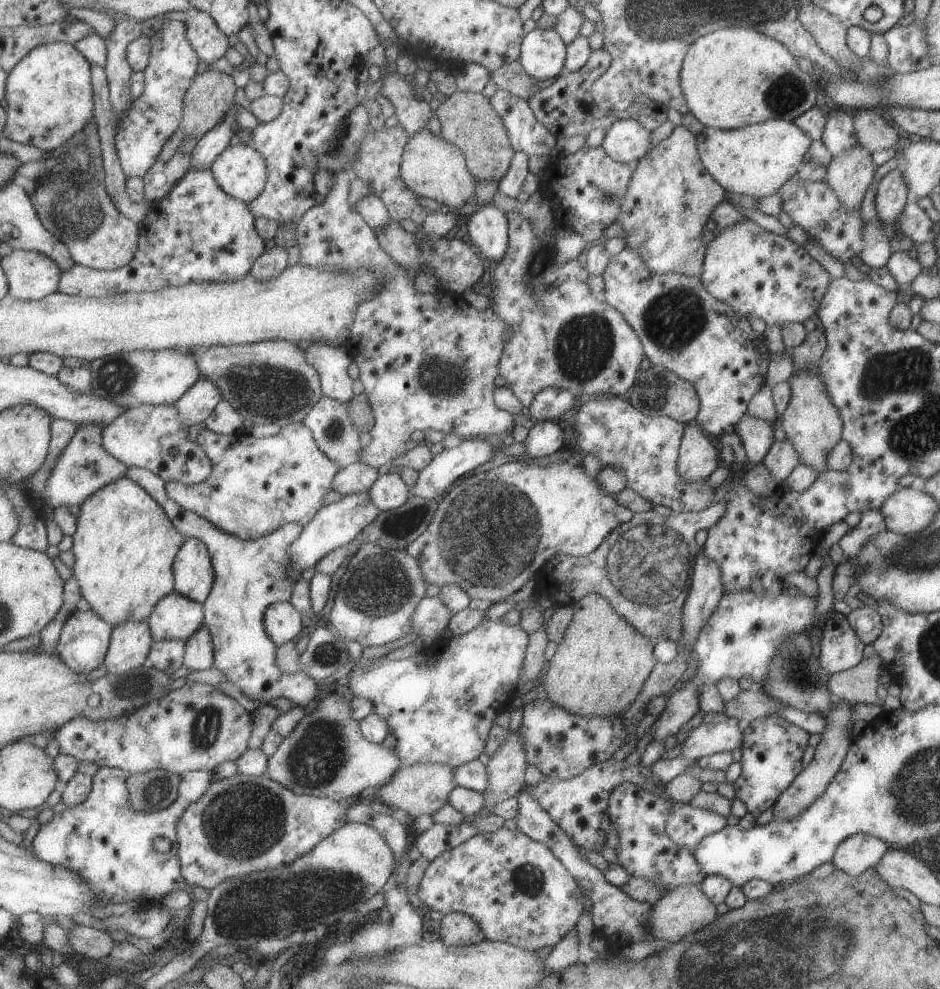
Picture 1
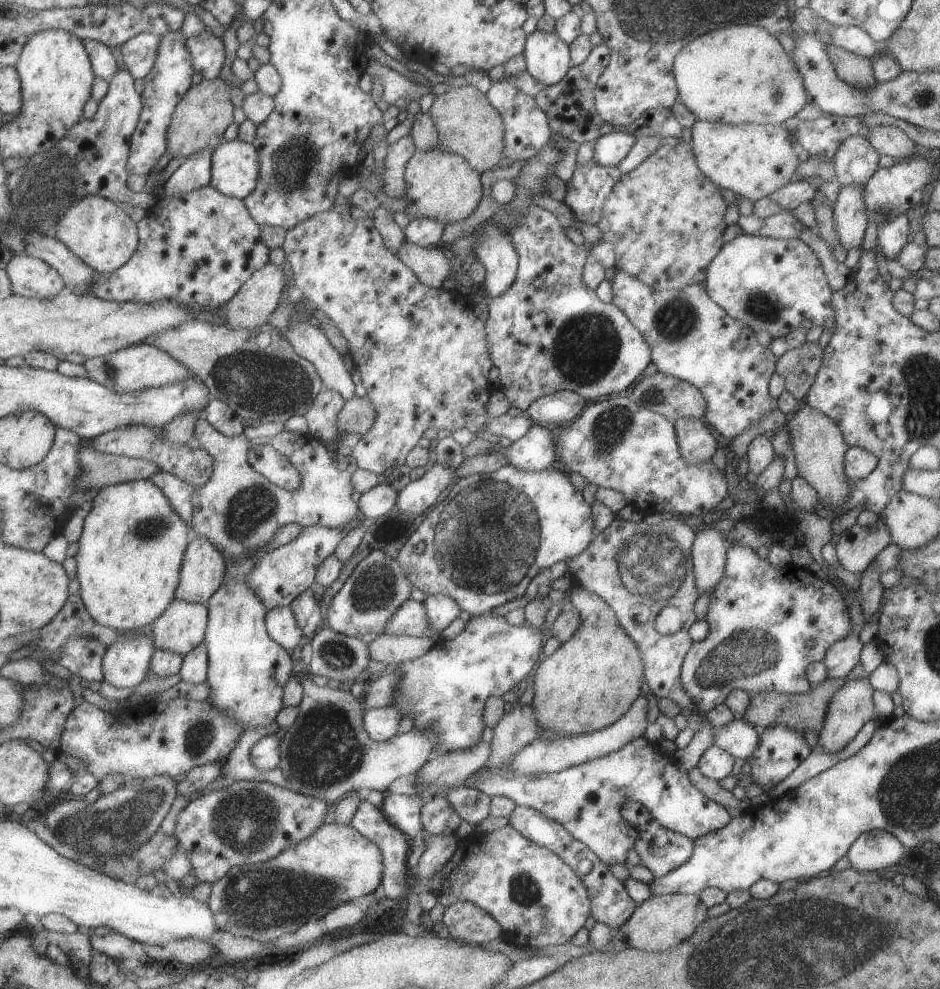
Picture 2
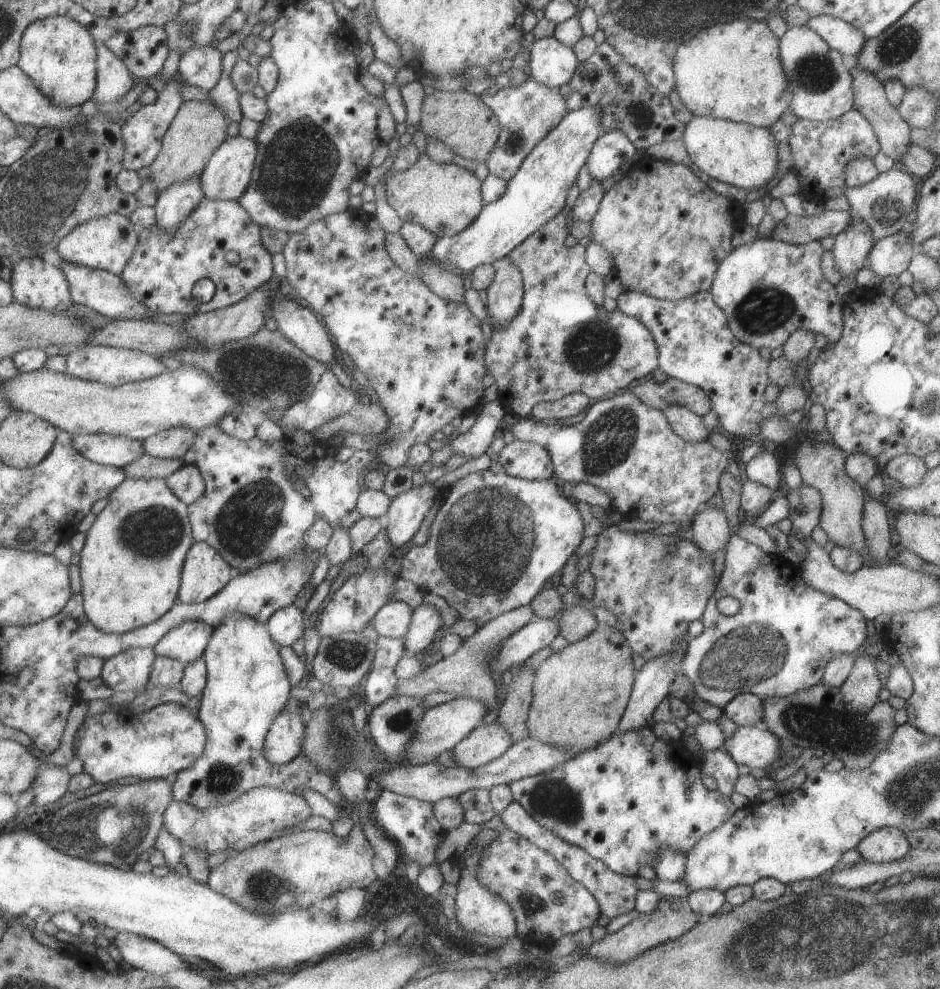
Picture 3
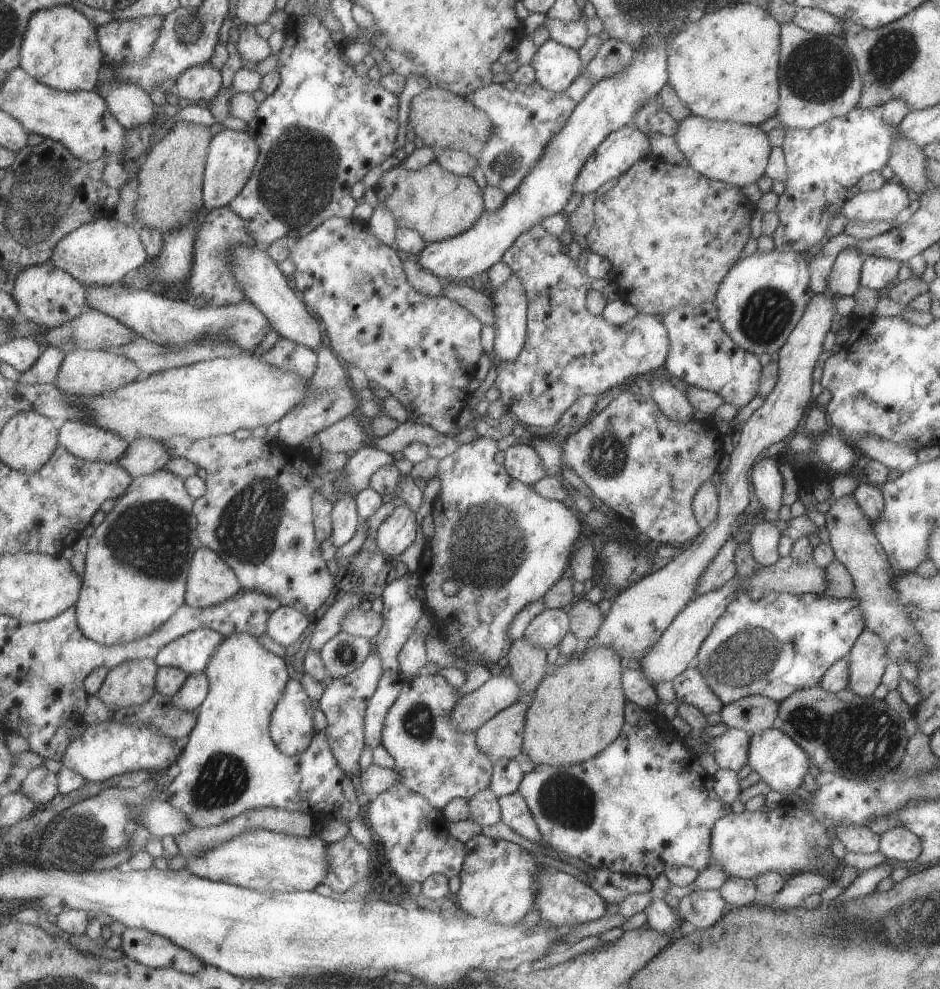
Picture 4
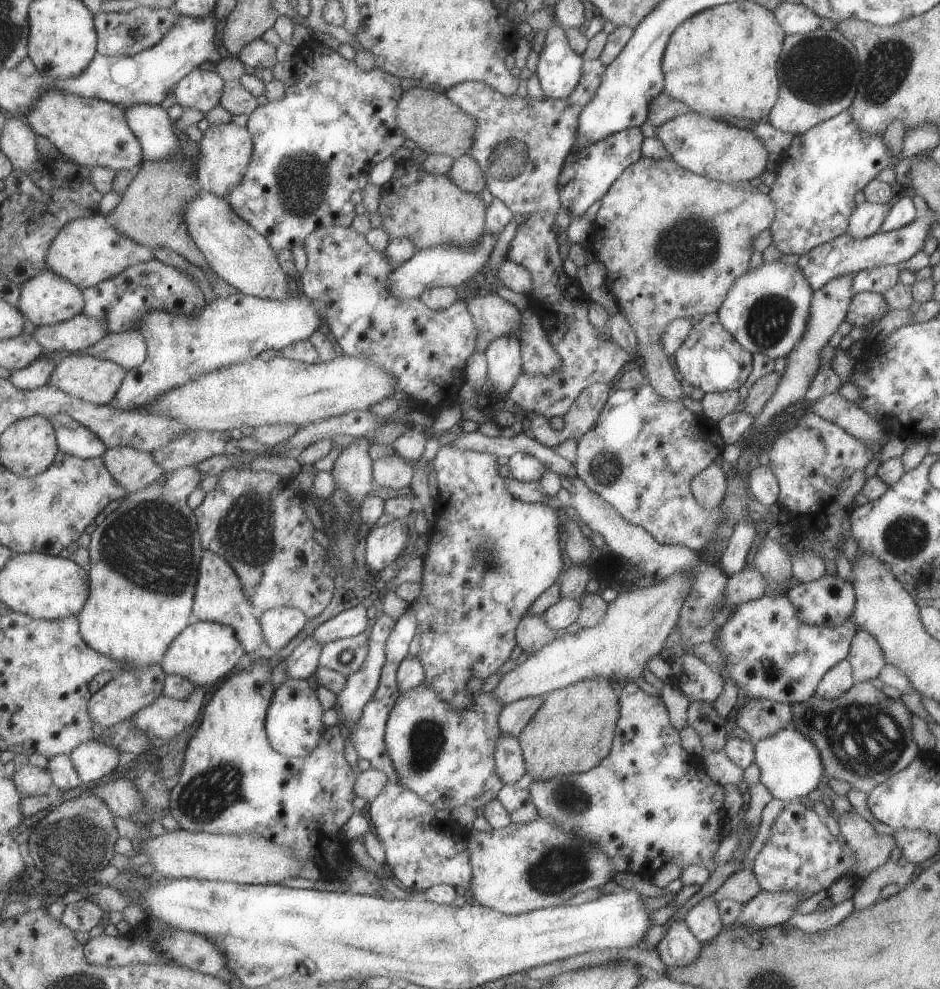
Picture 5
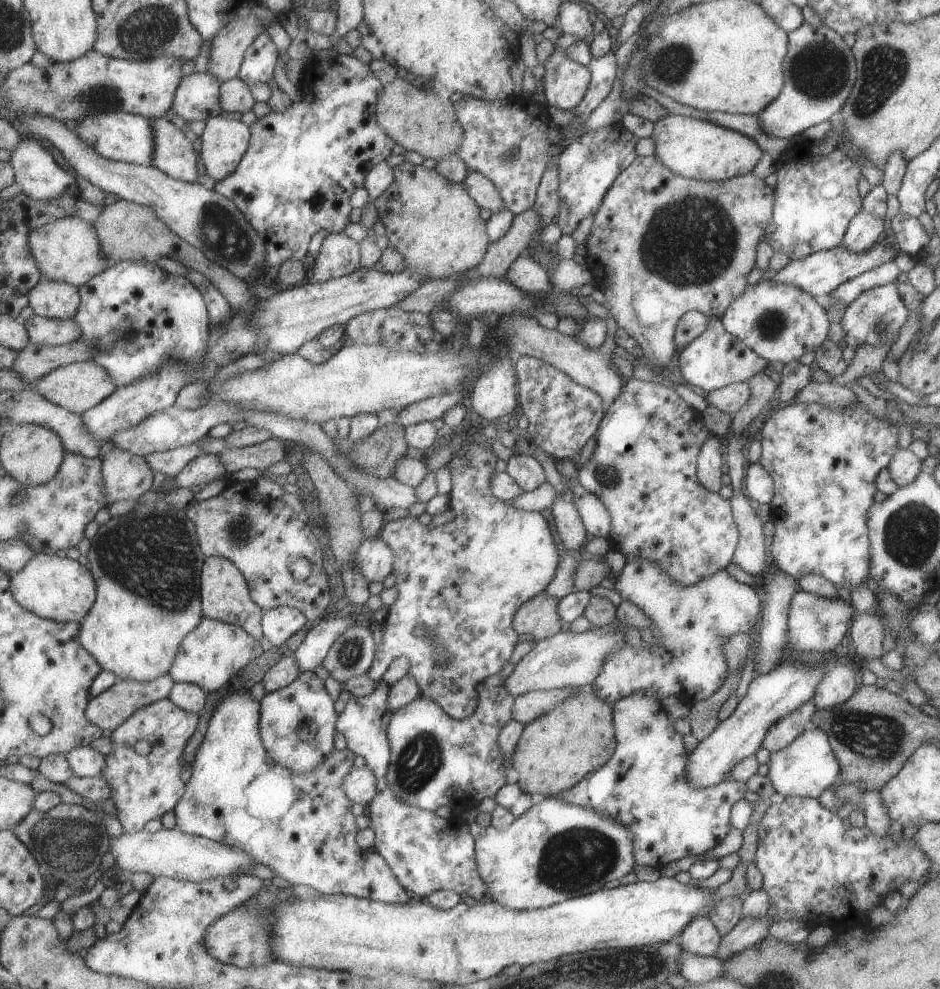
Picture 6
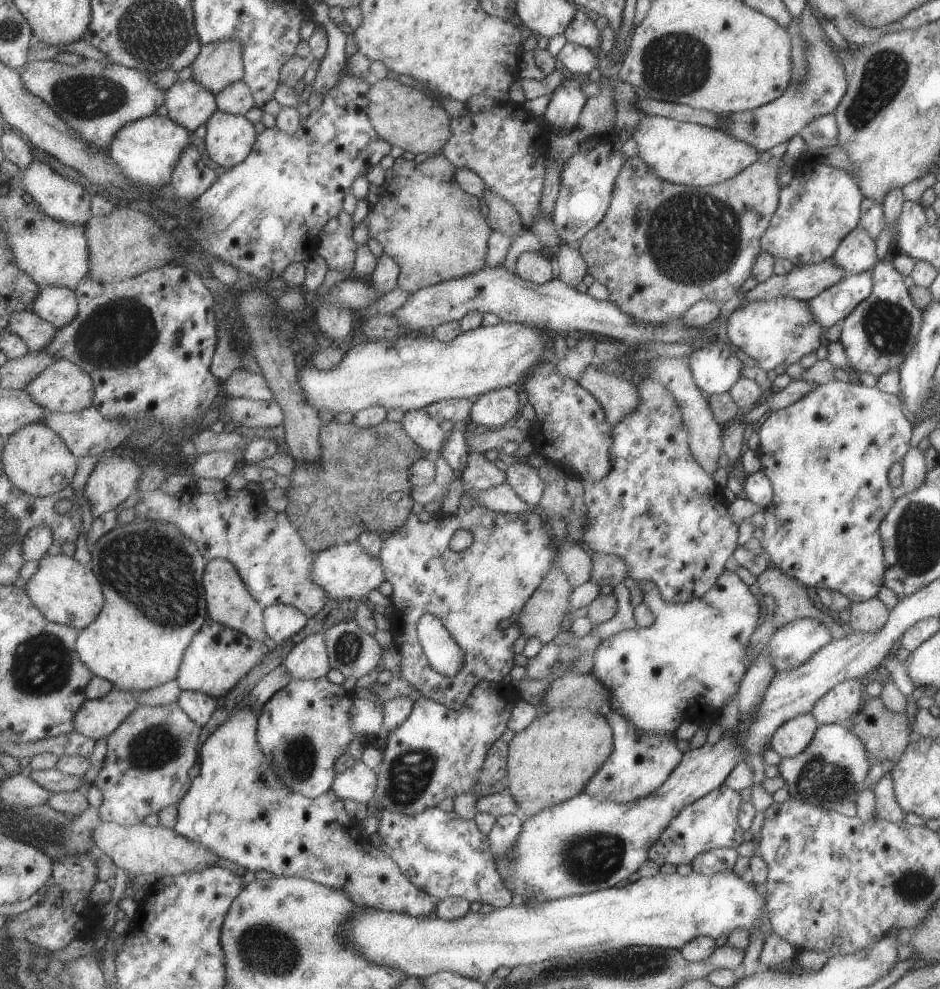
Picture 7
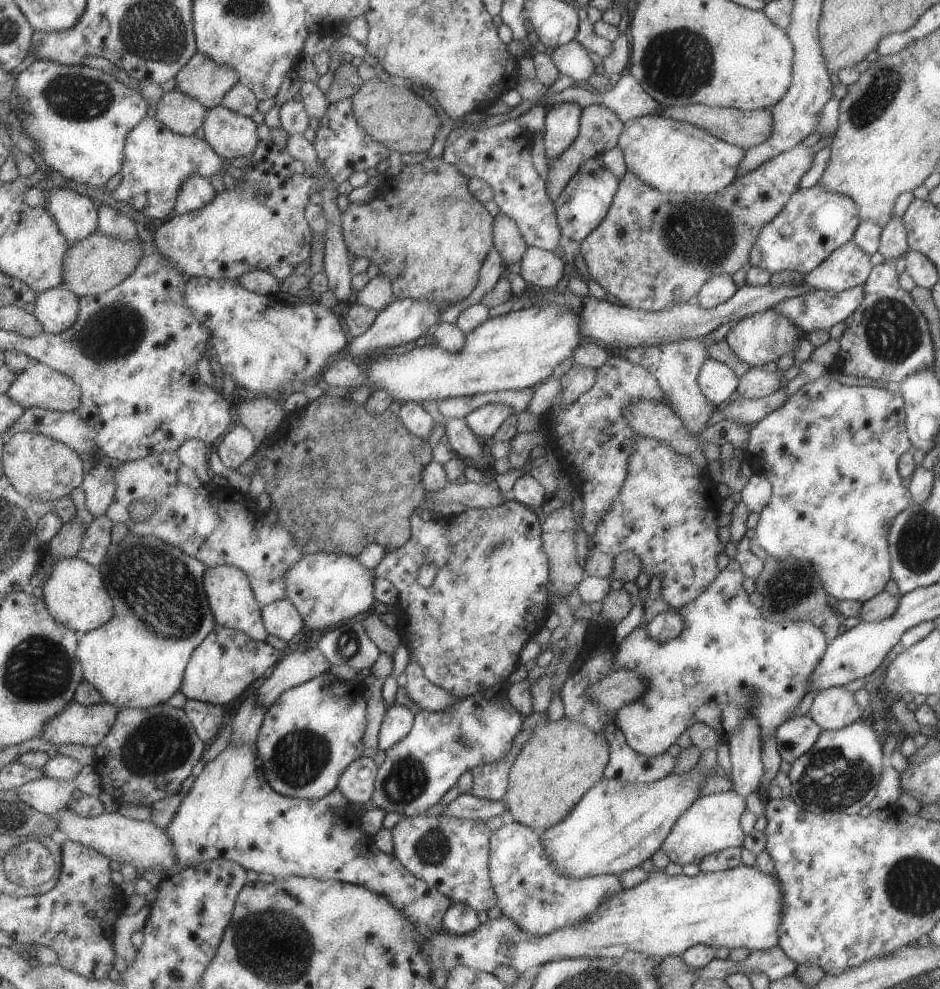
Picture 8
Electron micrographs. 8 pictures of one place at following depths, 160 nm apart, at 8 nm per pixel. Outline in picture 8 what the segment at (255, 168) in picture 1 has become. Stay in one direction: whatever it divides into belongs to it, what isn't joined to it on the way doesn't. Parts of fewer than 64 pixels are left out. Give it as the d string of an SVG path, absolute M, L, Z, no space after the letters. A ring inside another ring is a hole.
M222 104L209 110L204 126L195 134L207 139L224 159L249 157L260 143L258 124L245 115L233 112Z

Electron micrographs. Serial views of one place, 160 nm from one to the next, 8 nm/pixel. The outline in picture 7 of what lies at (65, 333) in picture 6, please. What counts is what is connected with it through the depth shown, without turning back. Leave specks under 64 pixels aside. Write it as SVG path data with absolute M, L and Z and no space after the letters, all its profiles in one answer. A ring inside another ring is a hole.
M15 312L11 314L10 330L13 334L19 334L27 345L30 351L43 351L47 346L51 346L49 342L53 342L53 338L57 336L57 328L32 312Z

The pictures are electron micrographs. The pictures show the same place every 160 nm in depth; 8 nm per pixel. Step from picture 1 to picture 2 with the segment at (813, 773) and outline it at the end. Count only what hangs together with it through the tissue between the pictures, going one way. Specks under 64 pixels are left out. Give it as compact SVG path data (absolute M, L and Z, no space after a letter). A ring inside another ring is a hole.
M867 676L857 680L843 681L841 688L838 688L827 701L825 716L822 727L818 732L818 748L827 753L838 753L843 747L853 740L855 733L869 719L874 718L874 706L872 692Z

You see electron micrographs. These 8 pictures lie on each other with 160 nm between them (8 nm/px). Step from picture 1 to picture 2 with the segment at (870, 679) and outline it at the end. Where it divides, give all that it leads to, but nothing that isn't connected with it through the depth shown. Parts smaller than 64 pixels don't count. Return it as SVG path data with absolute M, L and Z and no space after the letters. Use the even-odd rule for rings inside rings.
M855 664L843 680L826 677L826 679L819 684L812 685L806 693L793 694L773 691L749 693L749 704L743 711L741 719L748 722L756 730L762 730L772 724L784 724L796 731L801 731L803 734L809 729L813 729L818 733L822 727L829 697L837 691L838 688L842 687L843 681L847 682L848 680L857 680L864 677L864 670L861 664Z

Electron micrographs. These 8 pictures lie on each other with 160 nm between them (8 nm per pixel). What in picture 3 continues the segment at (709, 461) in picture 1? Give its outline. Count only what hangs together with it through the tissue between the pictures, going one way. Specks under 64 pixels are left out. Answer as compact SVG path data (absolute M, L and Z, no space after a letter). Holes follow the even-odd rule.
M671 405L664 408L662 413L665 415L671 430L685 442L698 443L703 438L707 439L711 433L705 428L701 417L685 407Z

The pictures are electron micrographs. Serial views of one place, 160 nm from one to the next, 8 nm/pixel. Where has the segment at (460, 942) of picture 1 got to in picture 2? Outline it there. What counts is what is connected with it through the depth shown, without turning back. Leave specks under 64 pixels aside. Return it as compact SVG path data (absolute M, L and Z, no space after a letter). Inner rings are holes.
M458 901L445 908L443 922L449 928L451 938L468 943L485 945L505 937L499 921L472 902Z

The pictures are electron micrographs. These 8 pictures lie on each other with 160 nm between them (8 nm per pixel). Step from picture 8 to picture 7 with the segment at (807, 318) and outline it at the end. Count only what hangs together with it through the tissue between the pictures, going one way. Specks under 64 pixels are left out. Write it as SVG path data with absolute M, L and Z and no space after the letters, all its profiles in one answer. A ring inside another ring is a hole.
M870 270L861 274L846 276L836 284L807 300L813 320L823 329L844 321L853 308L860 304L872 290Z

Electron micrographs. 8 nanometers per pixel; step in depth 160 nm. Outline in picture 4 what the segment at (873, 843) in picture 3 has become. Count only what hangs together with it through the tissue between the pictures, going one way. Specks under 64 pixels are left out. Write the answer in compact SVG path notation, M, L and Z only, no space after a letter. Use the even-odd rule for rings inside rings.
M894 827L879 835L877 851L885 859L913 861L921 852L921 842L904 827Z

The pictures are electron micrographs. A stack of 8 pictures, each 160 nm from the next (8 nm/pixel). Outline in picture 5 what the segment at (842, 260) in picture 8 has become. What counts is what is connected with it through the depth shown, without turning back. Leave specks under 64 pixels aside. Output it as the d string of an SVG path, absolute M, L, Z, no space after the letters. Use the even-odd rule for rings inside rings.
M864 201L856 204L848 220L848 233L856 239L871 236L878 232L878 226L887 216L887 204Z

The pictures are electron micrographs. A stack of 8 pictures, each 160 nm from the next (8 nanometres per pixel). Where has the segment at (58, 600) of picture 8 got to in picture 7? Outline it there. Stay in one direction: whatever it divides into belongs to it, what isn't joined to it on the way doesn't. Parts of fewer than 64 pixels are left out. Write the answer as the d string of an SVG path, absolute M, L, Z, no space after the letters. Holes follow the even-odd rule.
M65 554L46 555L37 572L25 583L26 592L31 596L33 604L39 606L43 615L55 623L60 623L82 631L89 628L101 616L105 599L103 586L92 569L74 557Z

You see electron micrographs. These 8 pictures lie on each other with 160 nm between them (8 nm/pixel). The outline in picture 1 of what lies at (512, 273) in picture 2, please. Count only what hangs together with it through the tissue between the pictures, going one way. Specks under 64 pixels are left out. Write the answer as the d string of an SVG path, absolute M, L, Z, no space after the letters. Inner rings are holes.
M494 203L481 206L468 221L468 238L480 254L497 265L505 260L510 246L510 221Z

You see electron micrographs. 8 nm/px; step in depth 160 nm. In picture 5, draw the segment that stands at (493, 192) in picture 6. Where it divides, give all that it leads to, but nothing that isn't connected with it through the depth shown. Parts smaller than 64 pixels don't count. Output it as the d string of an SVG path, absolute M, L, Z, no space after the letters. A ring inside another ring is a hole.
M469 154L454 159L449 176L463 190L472 193L483 192L488 186L482 166Z

